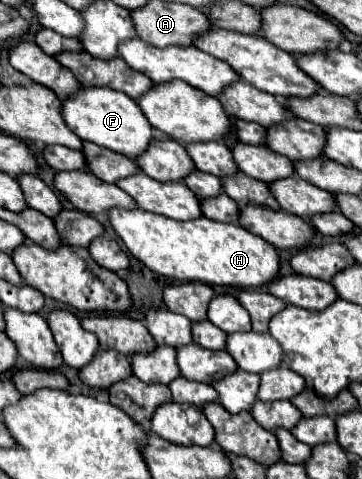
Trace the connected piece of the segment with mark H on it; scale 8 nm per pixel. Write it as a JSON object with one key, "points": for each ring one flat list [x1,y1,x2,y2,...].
{"points":[[109,209,107,215,129,253,157,275,179,281,201,281,207,285,259,287,273,281,279,273,279,255,275,247,241,225,217,223,207,217,175,221,143,209]]}

